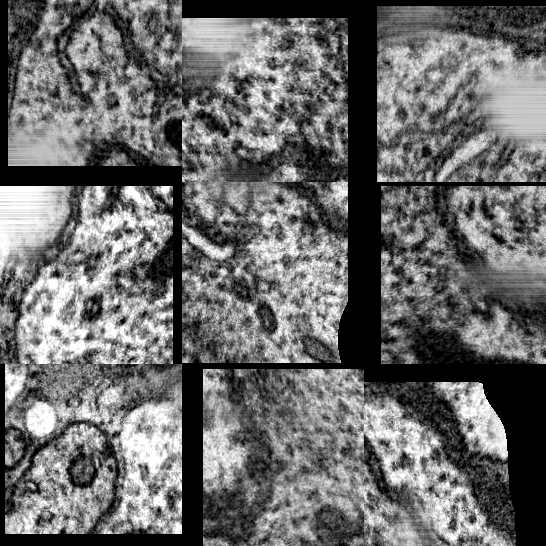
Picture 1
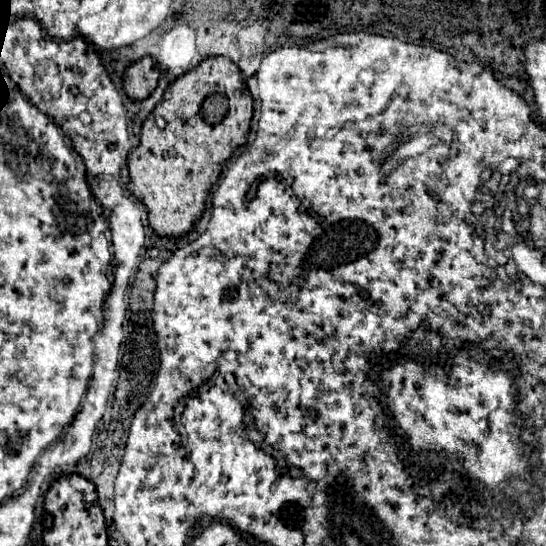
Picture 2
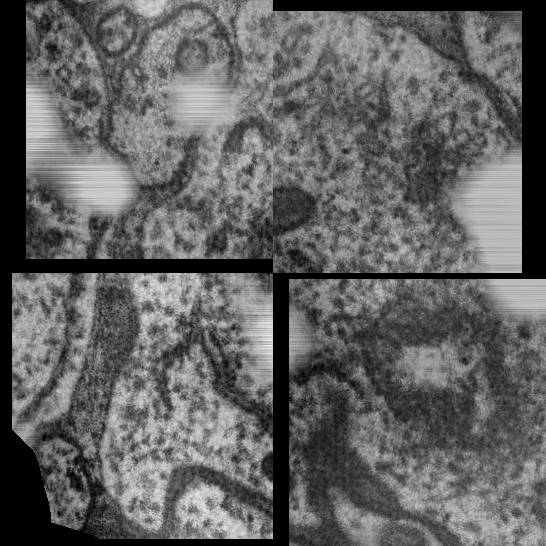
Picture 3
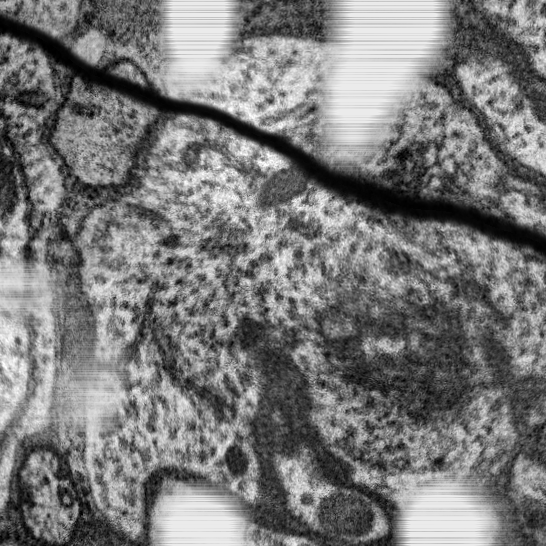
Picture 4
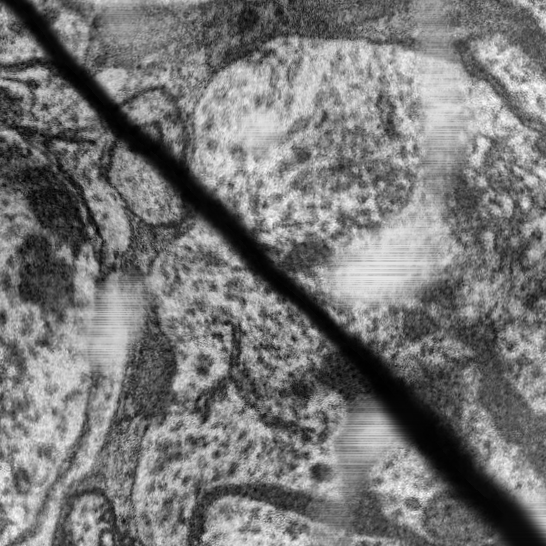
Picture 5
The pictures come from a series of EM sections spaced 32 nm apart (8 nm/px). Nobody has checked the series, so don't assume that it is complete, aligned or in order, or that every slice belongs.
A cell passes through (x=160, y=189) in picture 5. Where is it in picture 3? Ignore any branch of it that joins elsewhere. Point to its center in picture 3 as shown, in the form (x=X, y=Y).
(x=153, y=122)

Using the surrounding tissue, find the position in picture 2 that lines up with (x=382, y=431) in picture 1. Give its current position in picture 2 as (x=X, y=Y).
(x=544, y=66)

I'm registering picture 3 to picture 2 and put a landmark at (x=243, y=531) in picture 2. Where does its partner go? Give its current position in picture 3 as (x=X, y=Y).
(x=228, y=486)

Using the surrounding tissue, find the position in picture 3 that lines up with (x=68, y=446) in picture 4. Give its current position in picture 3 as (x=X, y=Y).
(x=84, y=433)

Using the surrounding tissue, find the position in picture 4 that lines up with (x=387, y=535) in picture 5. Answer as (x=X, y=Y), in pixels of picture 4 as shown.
(x=286, y=530)

